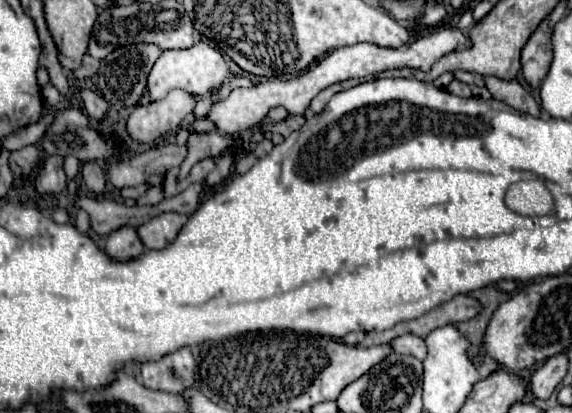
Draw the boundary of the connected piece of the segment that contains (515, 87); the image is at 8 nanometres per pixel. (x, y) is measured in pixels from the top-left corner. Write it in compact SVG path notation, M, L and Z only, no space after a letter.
M487 76L485 86L495 100L507 102L517 112L539 116L537 102L535 100L531 102L531 94L529 94L529 90L525 90L525 86L521 82L517 82L517 80L515 82L513 80L497 80L495 76Z

